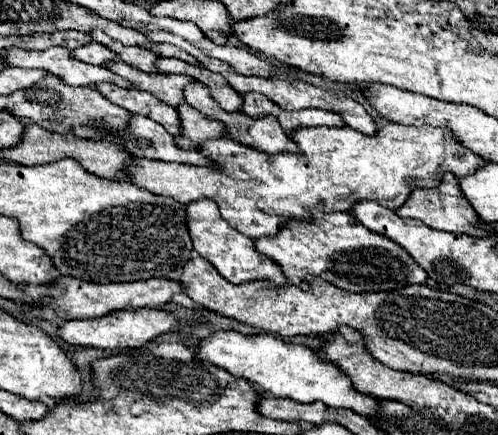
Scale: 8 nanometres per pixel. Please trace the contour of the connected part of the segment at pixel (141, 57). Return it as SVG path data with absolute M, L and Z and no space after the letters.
M93 30L93 32L89 32L89 34L93 36L95 42L101 42L101 44L107 46L109 50L117 52L125 64L131 64L131 66L135 66L135 68L139 68L139 70L143 70L143 72L149 72L149 74L155 74L155 72L159 74L159 70L157 70L157 58L159 58L159 56L157 56L157 54L153 54L153 52L145 50L145 48L123 46L121 42L109 38L109 36L107 36L105 32L101 32L101 30Z

